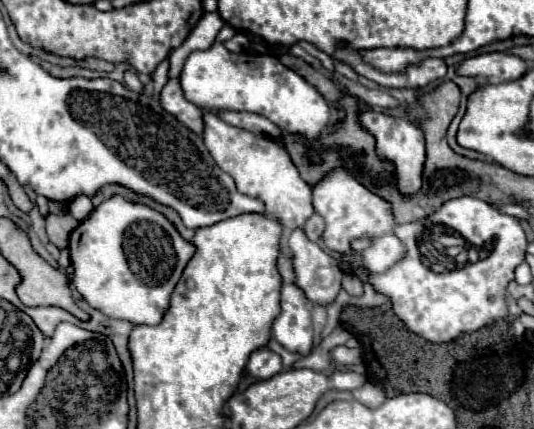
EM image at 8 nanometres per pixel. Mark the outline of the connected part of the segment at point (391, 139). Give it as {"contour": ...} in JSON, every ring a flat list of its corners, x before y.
{"contour":[[371,108,369,112,365,112,365,116,361,116,361,124,365,124,365,128,369,128,369,132,373,132,373,138,377,140,377,156,393,164,393,176,397,178,397,190,401,192,401,196,415,196,417,192,421,192,427,160,425,132,421,132,421,128,417,128,417,124,413,124,411,120,395,118]]}

